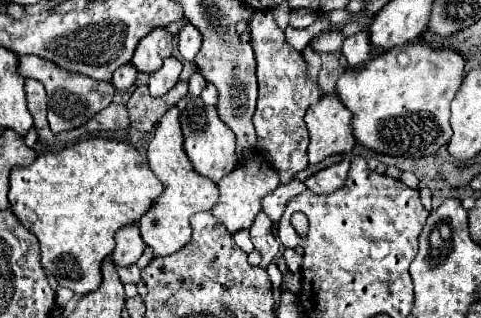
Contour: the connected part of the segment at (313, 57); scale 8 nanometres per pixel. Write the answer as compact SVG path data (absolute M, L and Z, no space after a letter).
M305 49L303 51L303 57L305 57L305 65L307 65L307 75L311 77L311 79L317 79L317 75L319 75L319 71L321 71L321 59L319 59L319 55L317 53L313 53L311 49Z

